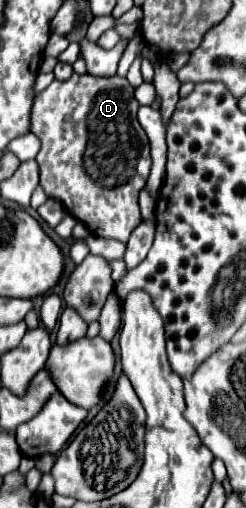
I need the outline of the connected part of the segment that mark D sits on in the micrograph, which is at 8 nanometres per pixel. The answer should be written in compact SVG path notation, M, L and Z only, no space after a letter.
M73 73L67 81L53 81L41 91L31 111L31 133L41 139L37 163L41 169L41 187L45 193L63 203L63 207L81 221L93 235L127 243L131 231L143 221L139 211L139 191L145 187L151 155L149 139L137 121L137 99L125 77L93 77L91 73Z

